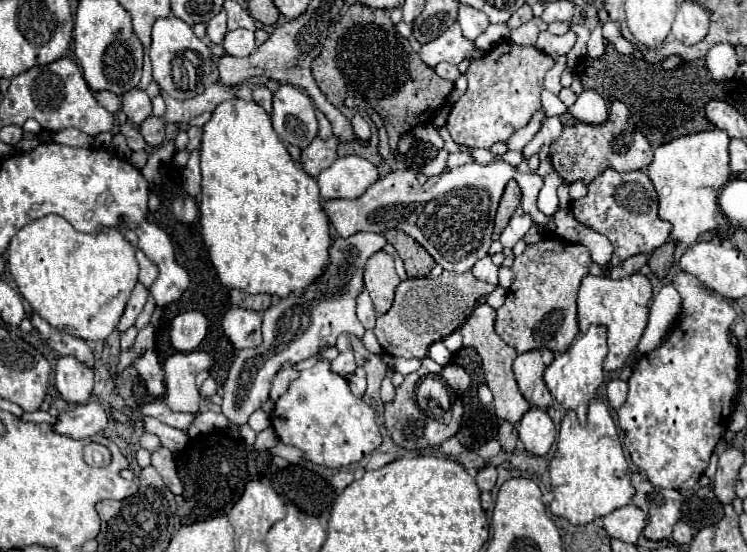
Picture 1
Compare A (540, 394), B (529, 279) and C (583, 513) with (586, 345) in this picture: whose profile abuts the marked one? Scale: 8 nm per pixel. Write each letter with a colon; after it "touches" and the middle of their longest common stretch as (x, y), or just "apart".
A: touches (544, 379)
B: touches (568, 347)
C: touches (577, 416)

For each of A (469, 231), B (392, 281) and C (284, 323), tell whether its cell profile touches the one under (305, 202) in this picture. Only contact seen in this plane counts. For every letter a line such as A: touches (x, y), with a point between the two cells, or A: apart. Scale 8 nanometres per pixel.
A: touches (324, 212)
B: apart
C: touches (314, 281)

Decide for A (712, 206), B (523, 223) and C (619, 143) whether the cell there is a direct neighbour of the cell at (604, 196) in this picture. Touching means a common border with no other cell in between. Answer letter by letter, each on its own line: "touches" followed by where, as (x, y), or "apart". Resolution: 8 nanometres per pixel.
A: touches (657, 204)
B: apart
C: touches (614, 170)

